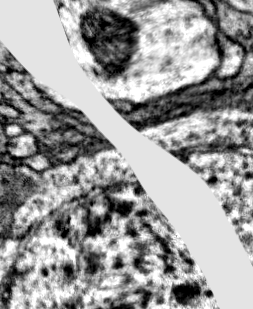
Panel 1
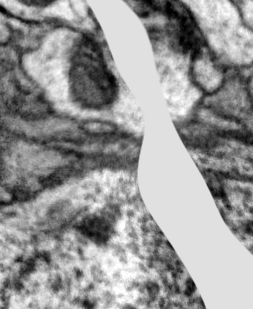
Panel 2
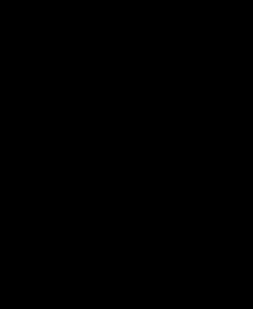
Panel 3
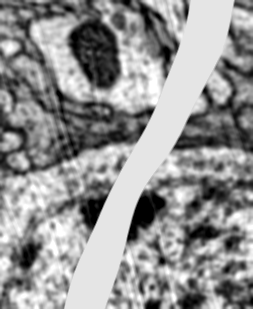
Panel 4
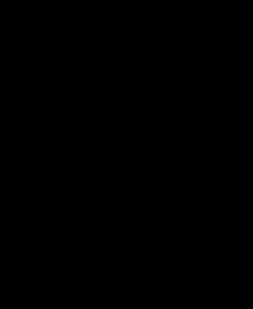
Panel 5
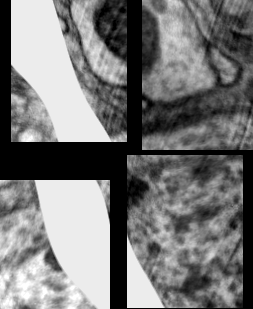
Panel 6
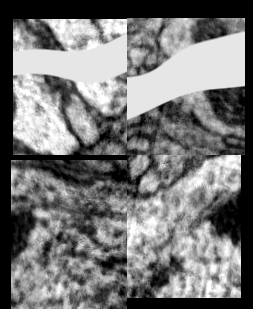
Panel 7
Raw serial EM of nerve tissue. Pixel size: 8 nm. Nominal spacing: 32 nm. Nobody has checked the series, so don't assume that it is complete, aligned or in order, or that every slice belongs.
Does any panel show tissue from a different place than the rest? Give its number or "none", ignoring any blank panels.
none

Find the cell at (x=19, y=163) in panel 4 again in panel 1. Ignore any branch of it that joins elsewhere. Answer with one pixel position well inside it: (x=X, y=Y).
(x=39, y=163)

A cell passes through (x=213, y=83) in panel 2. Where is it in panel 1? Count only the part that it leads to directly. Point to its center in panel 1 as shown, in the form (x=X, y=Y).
(x=233, y=54)

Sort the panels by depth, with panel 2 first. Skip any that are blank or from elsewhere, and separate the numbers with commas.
2, 7, 4, 6, 1

